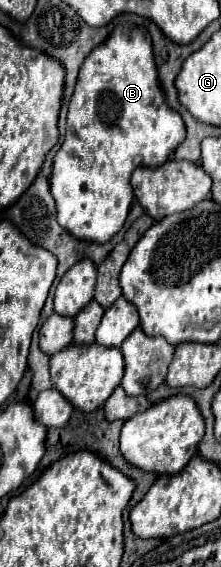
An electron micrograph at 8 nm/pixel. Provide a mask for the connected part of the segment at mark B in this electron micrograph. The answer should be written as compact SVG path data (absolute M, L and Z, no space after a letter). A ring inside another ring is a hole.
M115 27L115 31L97 45L81 65L69 105L65 141L55 153L51 195L57 205L59 225L83 241L105 243L111 239L123 227L131 207L133 189L129 179L133 169L137 169L137 155L143 165L159 167L173 155L175 147L183 141L183 135L183 119L171 111L159 85L149 31L143 27Z

